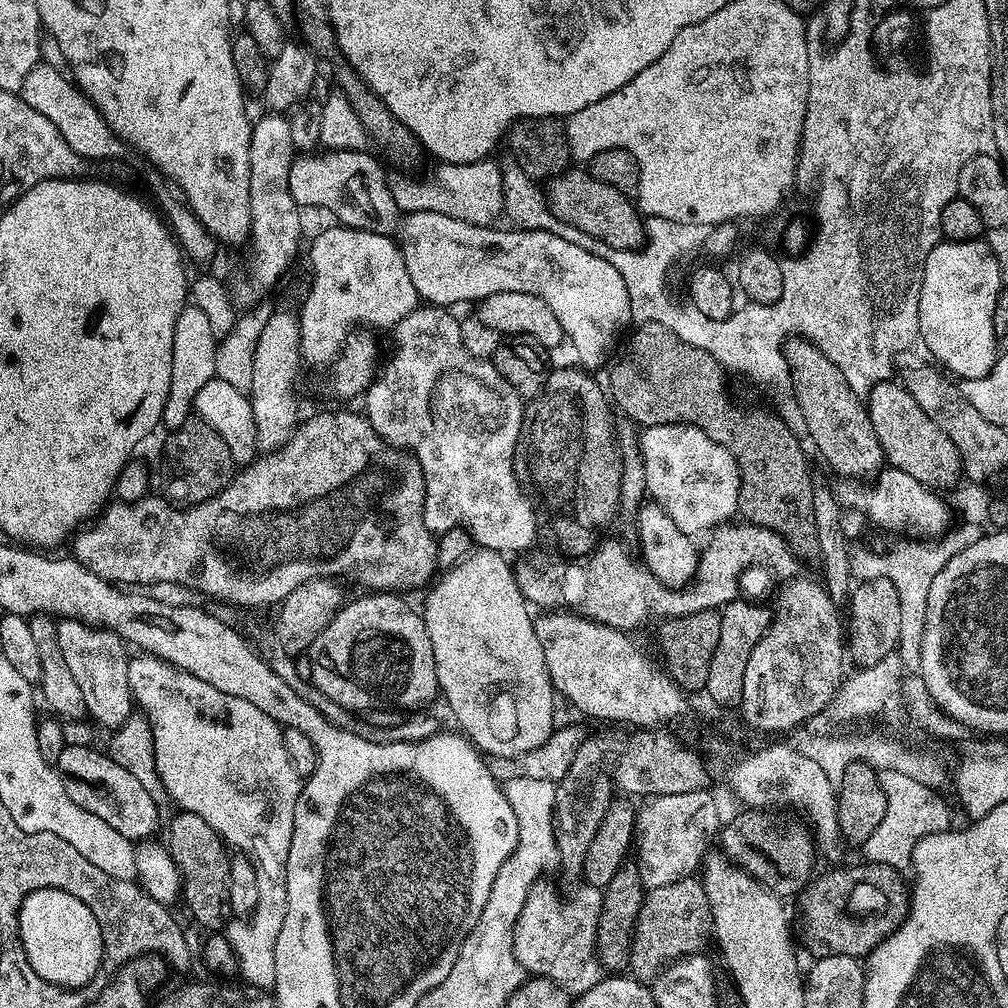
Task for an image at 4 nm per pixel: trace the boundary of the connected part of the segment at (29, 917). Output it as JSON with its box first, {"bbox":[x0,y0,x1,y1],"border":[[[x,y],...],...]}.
{"bbox":[18,888,105,990],"border":[[[47,888],[31,892],[20,907],[18,931],[29,969],[45,985],[60,990],[83,989],[83,984],[90,983],[99,974],[100,963],[105,963],[104,939],[98,920],[86,902],[78,902],[66,890]]]}

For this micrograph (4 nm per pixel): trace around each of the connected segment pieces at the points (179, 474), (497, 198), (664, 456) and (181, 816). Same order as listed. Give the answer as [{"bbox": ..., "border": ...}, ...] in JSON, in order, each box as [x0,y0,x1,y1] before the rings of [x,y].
[{"bbox":[164,418,234,506],"border":[[[191,418],[182,427],[167,433],[164,464],[168,467],[167,499],[176,506],[204,504],[224,489],[234,475],[230,449],[205,420]]]},{"bbox":[391,159,504,228],"border":[[[495,159],[475,160],[472,164],[441,163],[433,176],[415,180],[412,176],[400,176],[391,181],[392,197],[401,213],[437,212],[462,222],[477,224],[483,228],[495,225],[504,211],[502,174]]]},{"bbox":[638,424,740,538],"border":[[[659,424],[644,428],[642,434],[644,441],[639,441],[638,448],[646,465],[647,495],[660,504],[670,518],[674,518],[674,526],[678,526],[678,530],[696,538],[699,532],[707,533],[737,515],[740,507],[740,471],[735,458],[721,444],[711,440],[693,424]]]},{"bbox":[166,811,234,929],"border":[[[177,811],[175,815],[168,828],[166,844],[183,880],[183,903],[188,903],[188,912],[201,924],[196,923],[201,929],[223,929],[229,923],[227,920],[234,916],[230,902],[230,853],[224,849],[224,840],[219,836],[221,833],[198,818],[198,814]]]}]

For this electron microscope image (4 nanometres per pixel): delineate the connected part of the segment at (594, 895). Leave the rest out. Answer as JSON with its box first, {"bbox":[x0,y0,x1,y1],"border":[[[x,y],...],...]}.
{"bbox":[512,883,603,997],"border":[[[537,883],[522,906],[521,916],[517,920],[512,935],[512,949],[514,958],[524,967],[525,973],[536,978],[543,978],[554,982],[562,990],[566,990],[573,997],[578,997],[586,990],[598,986],[602,979],[602,969],[599,960],[596,959],[596,935],[598,934],[598,920],[602,910],[603,891],[599,888],[580,886],[576,897],[568,904],[565,910],[560,905],[560,896],[552,888]]]}

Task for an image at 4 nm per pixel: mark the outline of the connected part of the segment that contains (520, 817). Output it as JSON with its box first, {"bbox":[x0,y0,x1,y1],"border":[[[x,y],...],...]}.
{"bbox":[501,778,556,883],"border":[[[532,778],[516,779],[505,783],[505,796],[514,810],[518,821],[518,838],[512,856],[503,864],[501,876],[527,875],[529,882],[533,883],[544,867],[553,864],[556,855],[555,836],[555,808],[556,787],[555,783]]]}

